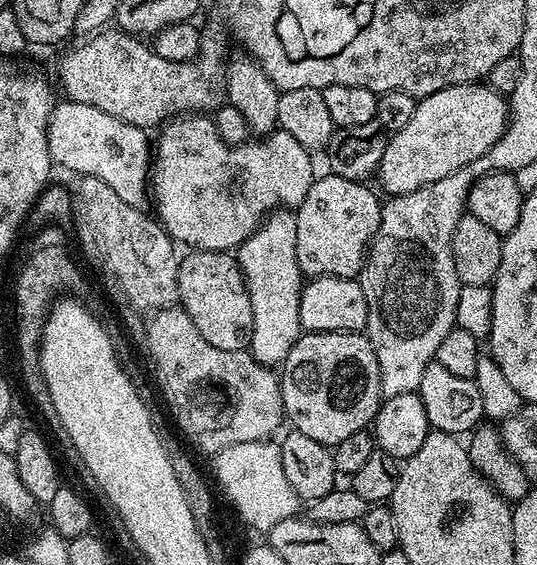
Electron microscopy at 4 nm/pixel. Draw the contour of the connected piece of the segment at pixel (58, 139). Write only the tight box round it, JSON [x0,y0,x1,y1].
[47,101,151,208]

